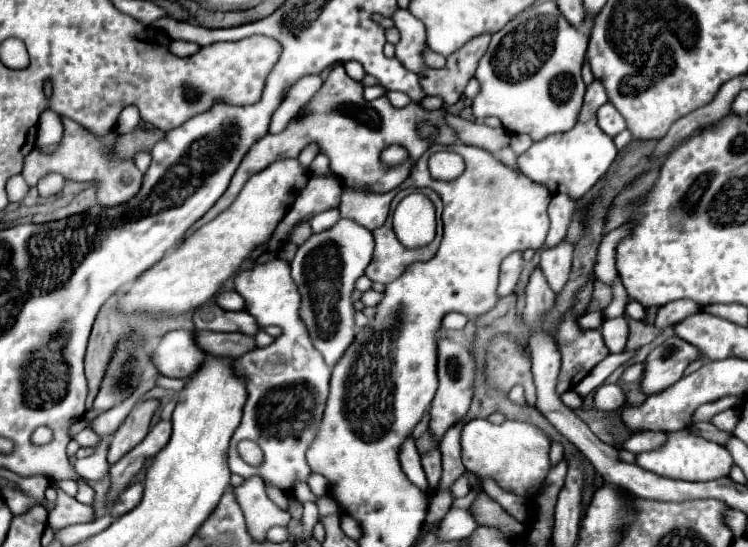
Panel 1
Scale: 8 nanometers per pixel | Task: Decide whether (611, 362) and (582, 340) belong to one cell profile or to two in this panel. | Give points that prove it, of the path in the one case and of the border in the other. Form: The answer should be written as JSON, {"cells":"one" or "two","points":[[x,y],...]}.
{"cells":"two","points":[[573,389],[600,361],[603,361],[611,354]]}

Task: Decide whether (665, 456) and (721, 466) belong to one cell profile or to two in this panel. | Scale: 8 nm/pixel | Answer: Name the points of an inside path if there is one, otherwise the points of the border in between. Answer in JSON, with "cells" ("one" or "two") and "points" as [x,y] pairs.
{"cells":"one","points":[[713,457]]}

